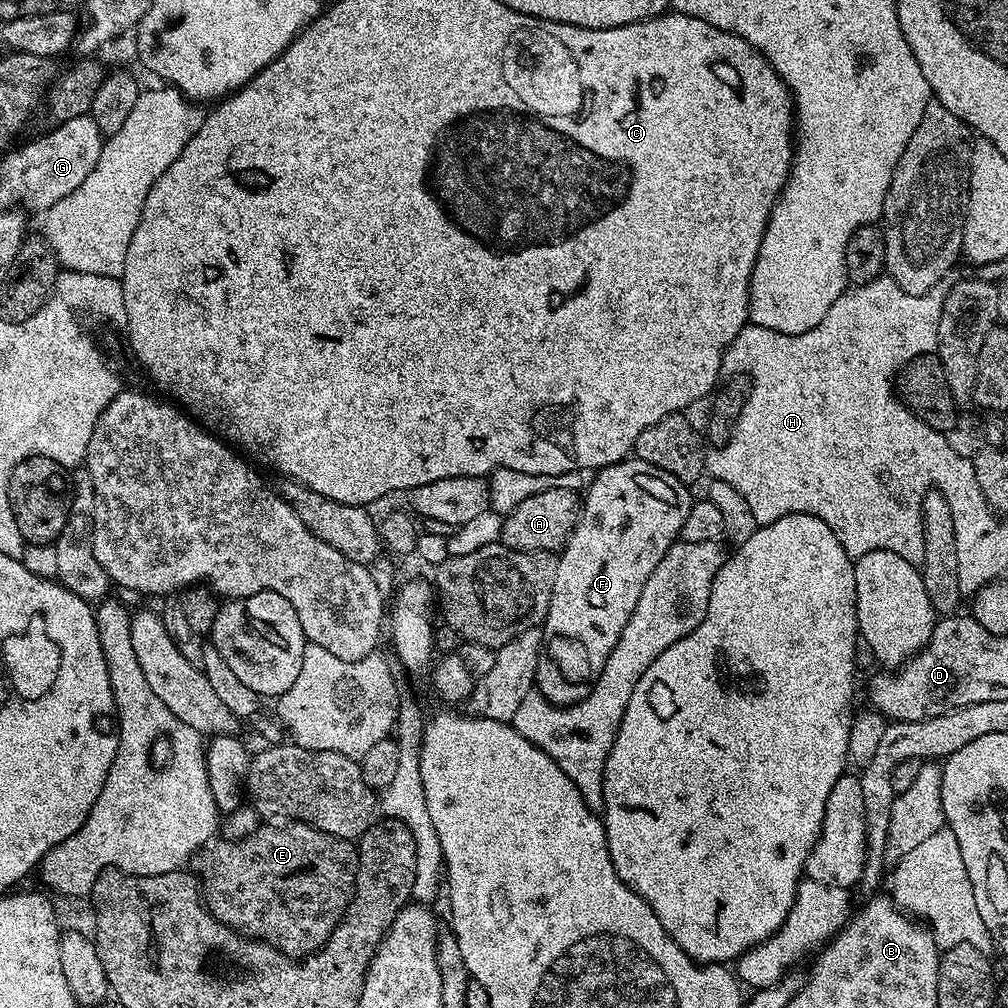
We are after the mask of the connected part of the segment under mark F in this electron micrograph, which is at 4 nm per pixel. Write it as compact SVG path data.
M625 458L608 468L599 469L593 476L596 477L593 480L591 478L582 496L582 507L580 516L576 519L576 529L570 534L570 538L565 542L556 561L556 577L550 594L550 606L542 621L542 647L538 658L535 687L552 704L577 704L582 697L588 694L588 689L600 677L602 666L606 666L606 658L610 654L610 650L614 650L630 614L634 614L634 606L638 606L638 597L642 595L642 586L646 586L646 578L650 578L650 574L654 574L654 566L658 566L658 562L662 562L666 550L670 550L670 546L676 543L682 530L682 522L686 522L686 514L690 514L690 506L694 503L694 496L688 493L689 485L685 481L674 478L674 474L645 460Z

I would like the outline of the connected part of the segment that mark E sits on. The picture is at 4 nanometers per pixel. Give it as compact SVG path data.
M284 822L279 826L264 827L268 828L260 828L257 832L242 837L241 840L224 840L221 844L213 843L199 853L198 859L195 861L195 864L197 863L195 871L198 873L198 879L202 885L202 903L220 923L227 924L241 937L262 940L265 944L273 944L279 952L293 958L310 956L327 942L330 934L336 929L340 919L343 918L345 910L348 909L348 904L352 901L352 895L356 889L356 867L360 861L357 845L351 840L343 840L337 836L326 834L322 830L313 828L311 824Z

